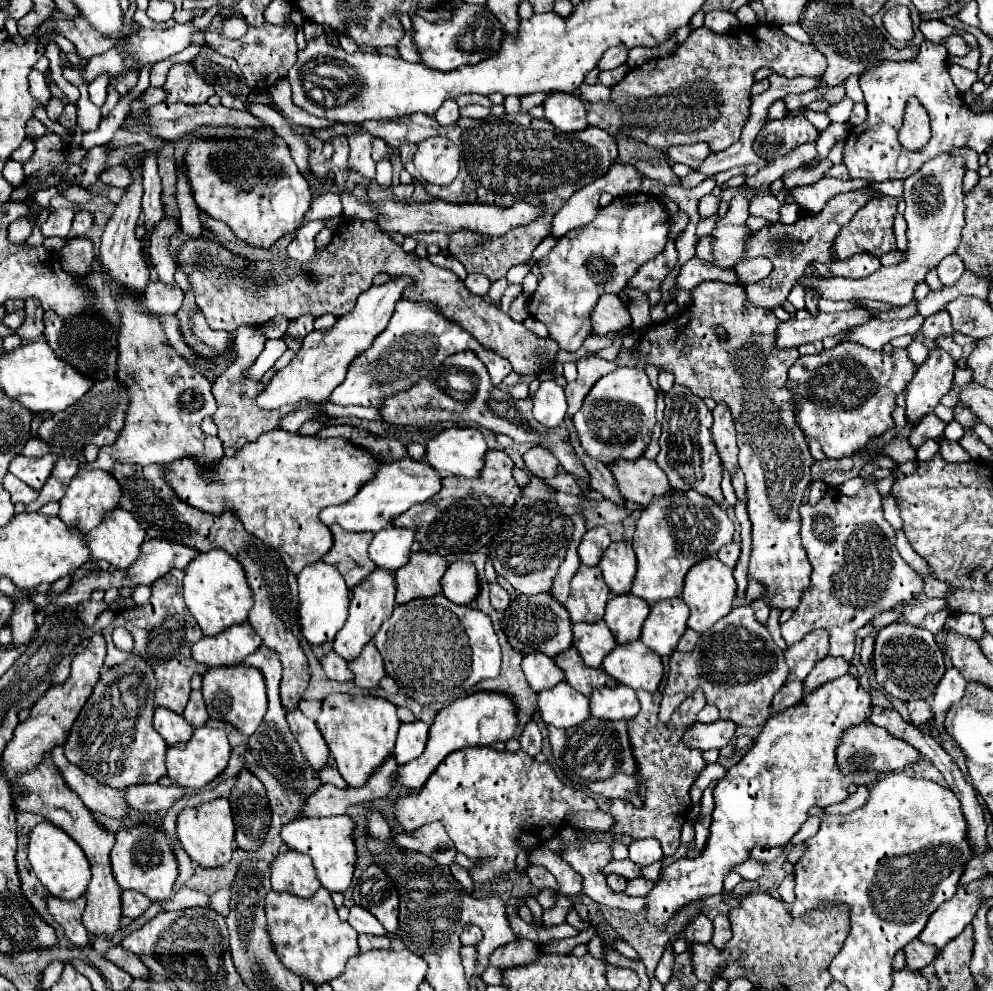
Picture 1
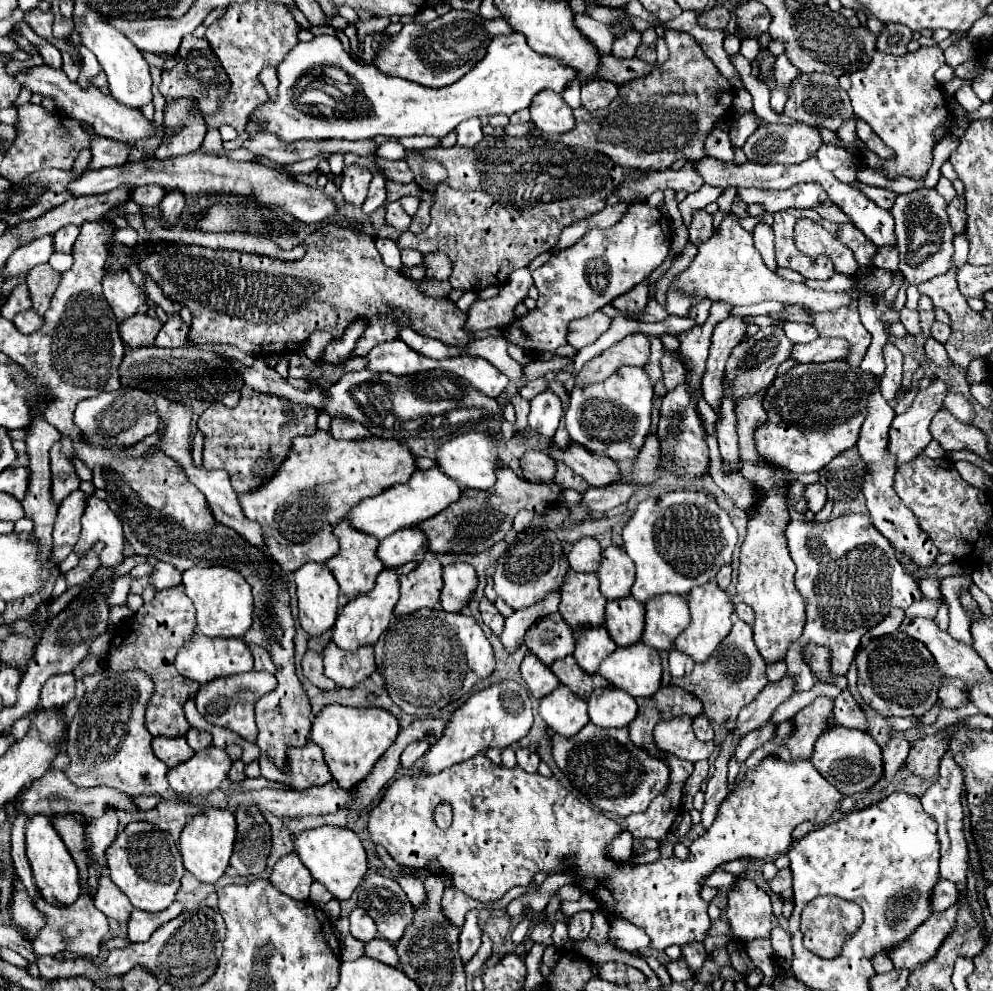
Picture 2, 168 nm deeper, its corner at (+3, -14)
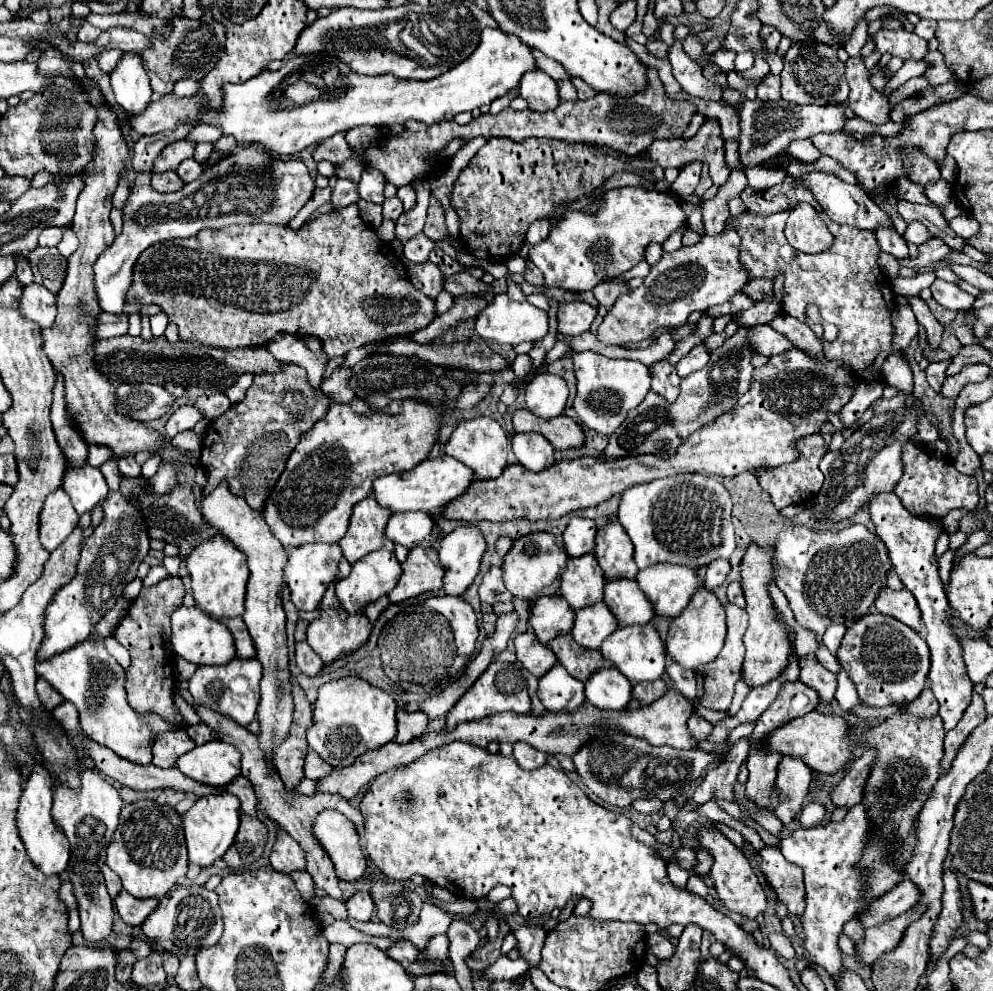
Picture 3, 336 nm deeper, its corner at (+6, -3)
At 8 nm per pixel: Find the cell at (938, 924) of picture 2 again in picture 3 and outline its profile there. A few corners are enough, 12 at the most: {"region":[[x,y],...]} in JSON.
{"region":[[923,909],[907,911],[869,927],[857,945],[863,963],[871,965],[895,949],[907,927]]}

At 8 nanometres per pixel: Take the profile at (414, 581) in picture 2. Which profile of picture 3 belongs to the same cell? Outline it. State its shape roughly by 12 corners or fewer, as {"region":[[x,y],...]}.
{"region":[[413,547],[387,595],[401,603],[441,589],[435,547]]}

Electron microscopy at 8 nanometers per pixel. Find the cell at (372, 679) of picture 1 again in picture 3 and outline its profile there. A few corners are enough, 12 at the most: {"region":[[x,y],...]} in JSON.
{"region":[[333,589],[307,643],[325,665],[361,649],[373,625],[347,615]]}

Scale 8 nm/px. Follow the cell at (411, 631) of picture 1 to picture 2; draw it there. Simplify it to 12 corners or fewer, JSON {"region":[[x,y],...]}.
{"region":[[422,608],[374,648],[390,698],[436,716],[496,666],[476,620]]}

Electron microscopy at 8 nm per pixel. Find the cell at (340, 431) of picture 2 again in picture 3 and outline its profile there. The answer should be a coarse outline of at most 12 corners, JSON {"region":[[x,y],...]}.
{"region":[[337,367],[323,381],[321,391],[331,403],[351,403],[347,387],[351,369]]}

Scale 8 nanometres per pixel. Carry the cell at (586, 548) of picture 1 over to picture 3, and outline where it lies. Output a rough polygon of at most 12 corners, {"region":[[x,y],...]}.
{"region":[[571,519],[563,543],[569,557],[595,549],[595,521]]}

